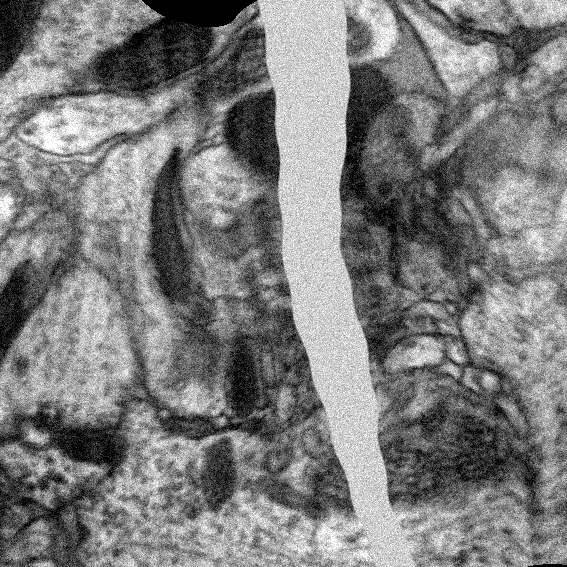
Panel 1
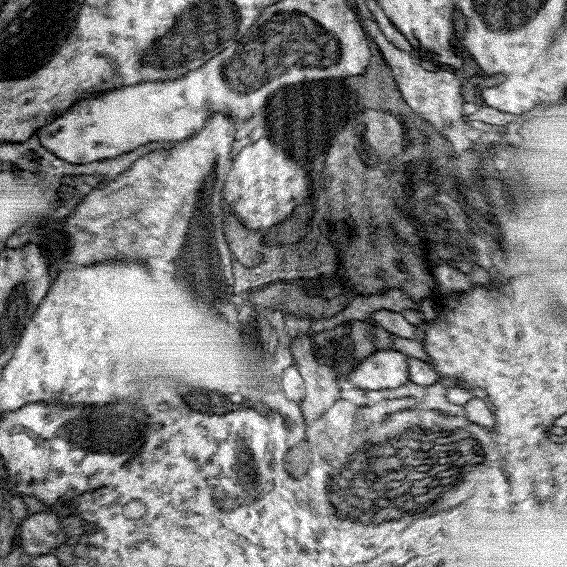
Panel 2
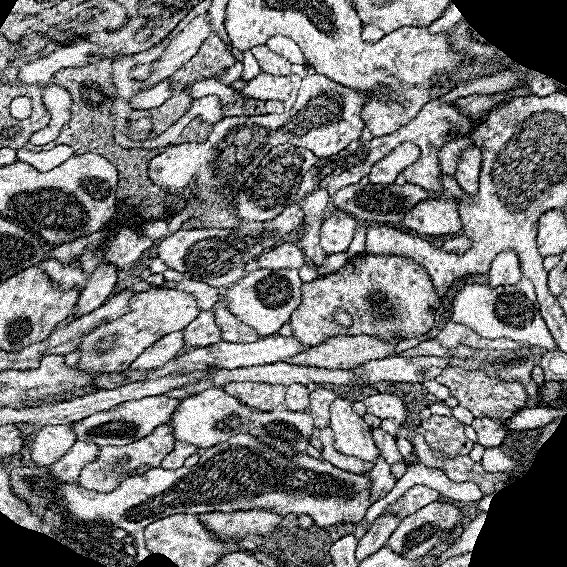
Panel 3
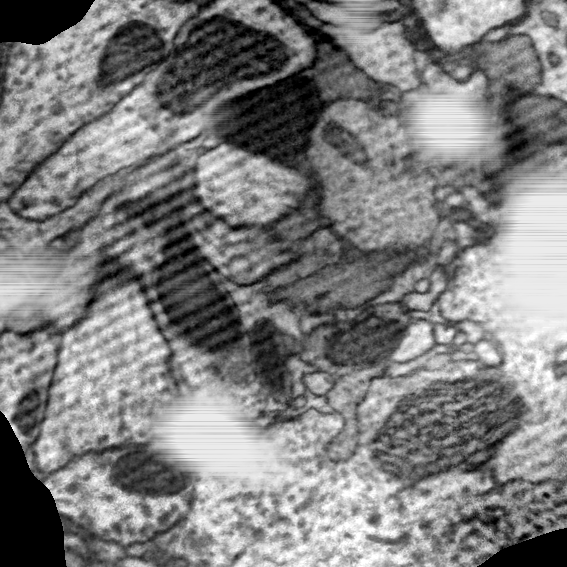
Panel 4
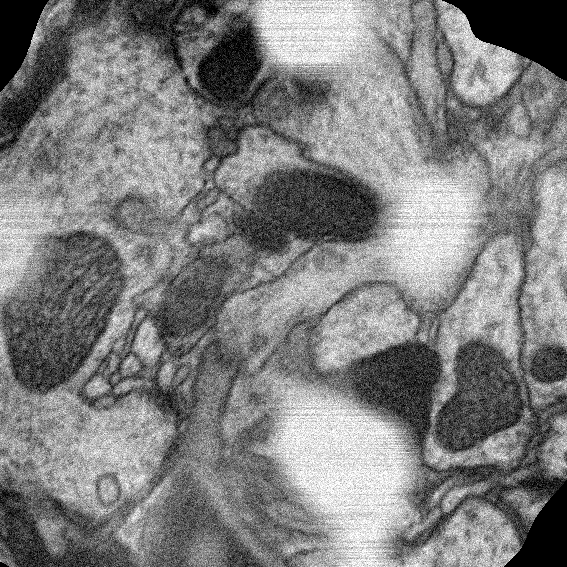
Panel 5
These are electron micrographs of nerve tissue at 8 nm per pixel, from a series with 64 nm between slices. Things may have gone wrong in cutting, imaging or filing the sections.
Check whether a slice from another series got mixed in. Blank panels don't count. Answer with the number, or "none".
3

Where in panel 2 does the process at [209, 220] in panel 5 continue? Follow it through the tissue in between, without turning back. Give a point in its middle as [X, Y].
[292, 385]

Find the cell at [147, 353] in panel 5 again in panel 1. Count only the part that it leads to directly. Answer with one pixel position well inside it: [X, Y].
[418, 352]

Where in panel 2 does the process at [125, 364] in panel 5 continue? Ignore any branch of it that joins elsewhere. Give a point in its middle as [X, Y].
[423, 374]

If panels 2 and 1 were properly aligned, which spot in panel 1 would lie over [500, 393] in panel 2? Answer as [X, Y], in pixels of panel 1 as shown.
[523, 375]

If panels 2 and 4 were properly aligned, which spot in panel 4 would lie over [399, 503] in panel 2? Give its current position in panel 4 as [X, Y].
[448, 452]

